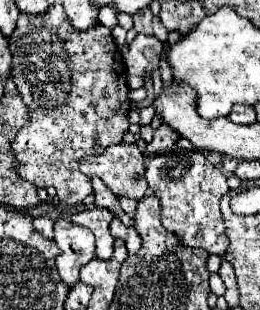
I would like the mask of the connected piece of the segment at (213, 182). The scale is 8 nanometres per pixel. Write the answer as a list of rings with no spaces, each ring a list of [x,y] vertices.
[[[175,150],[149,160],[145,180],[161,204],[161,222],[183,246],[201,248],[223,256],[227,250],[225,224],[219,210],[221,196],[229,190],[225,174],[197,150]]]

